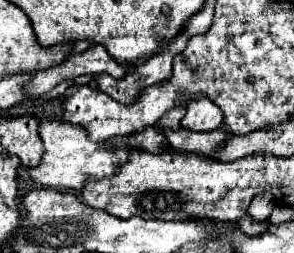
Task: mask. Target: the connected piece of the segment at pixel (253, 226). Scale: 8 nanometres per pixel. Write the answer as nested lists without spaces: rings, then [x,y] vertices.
[[[244,215],[242,219],[238,219],[236,225],[238,225],[238,229],[240,229],[244,235],[254,237],[254,235],[264,233],[264,231],[270,227],[270,221],[256,221],[256,219],[252,219],[250,215]]]

